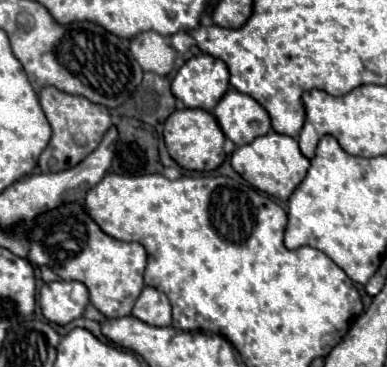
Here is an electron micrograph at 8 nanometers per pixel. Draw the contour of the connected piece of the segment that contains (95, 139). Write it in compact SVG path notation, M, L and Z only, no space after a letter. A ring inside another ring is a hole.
M52 86L42 88L40 104L52 126L52 138L50 138L44 154L40 154L40 160L38 160L38 166L42 172L62 172L62 170L74 168L102 142L102 136L112 126L110 112L106 106L94 104L94 102L86 100L84 96L70 96Z

